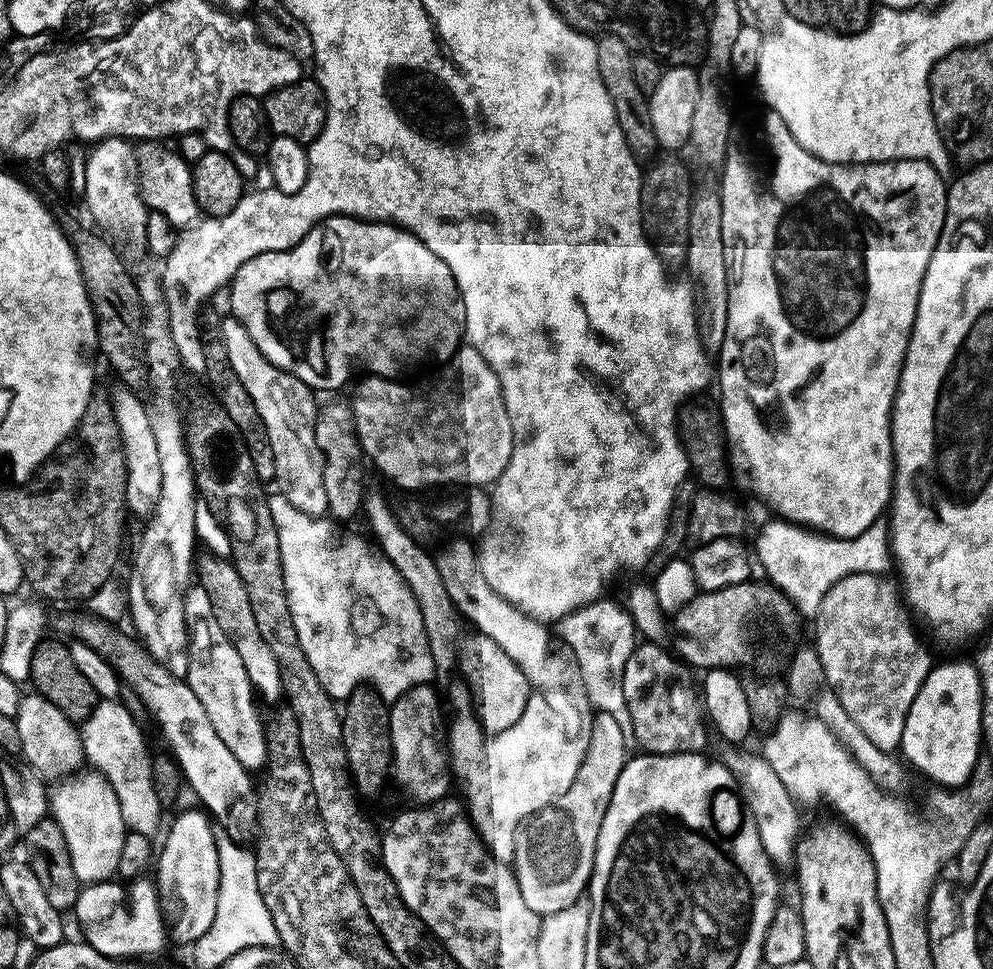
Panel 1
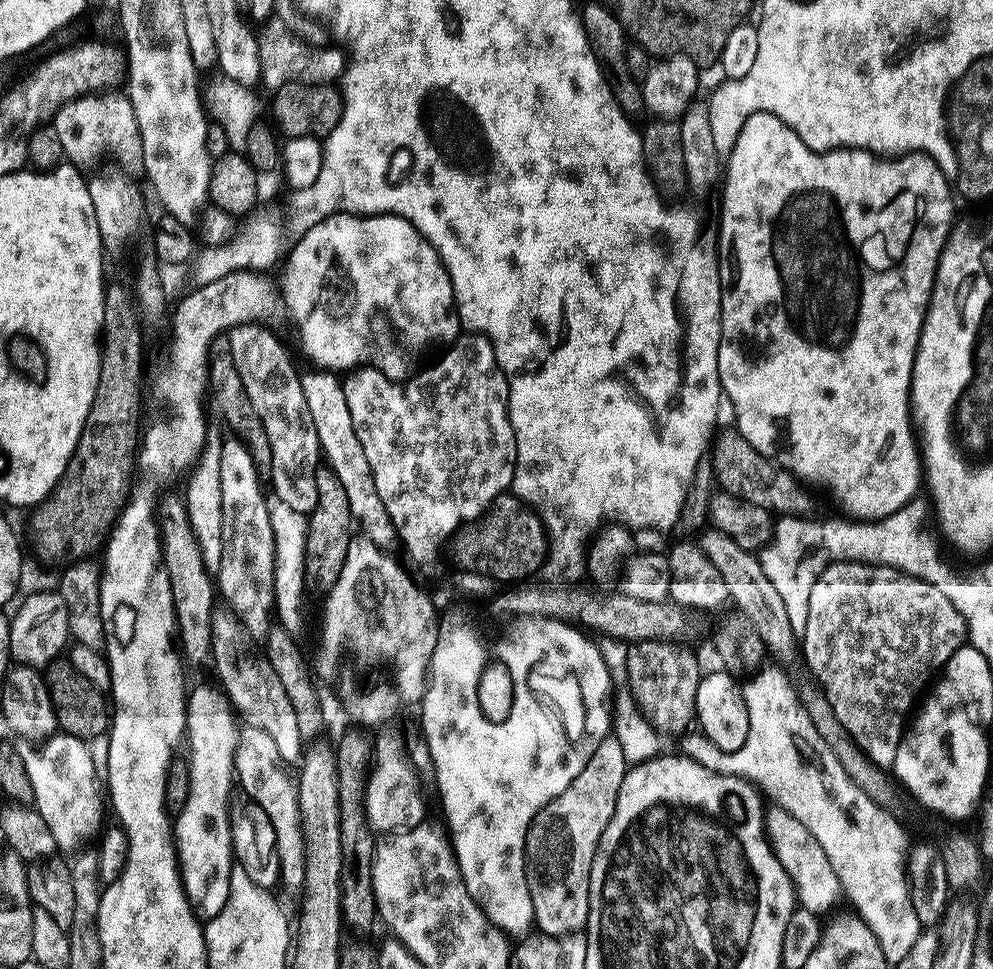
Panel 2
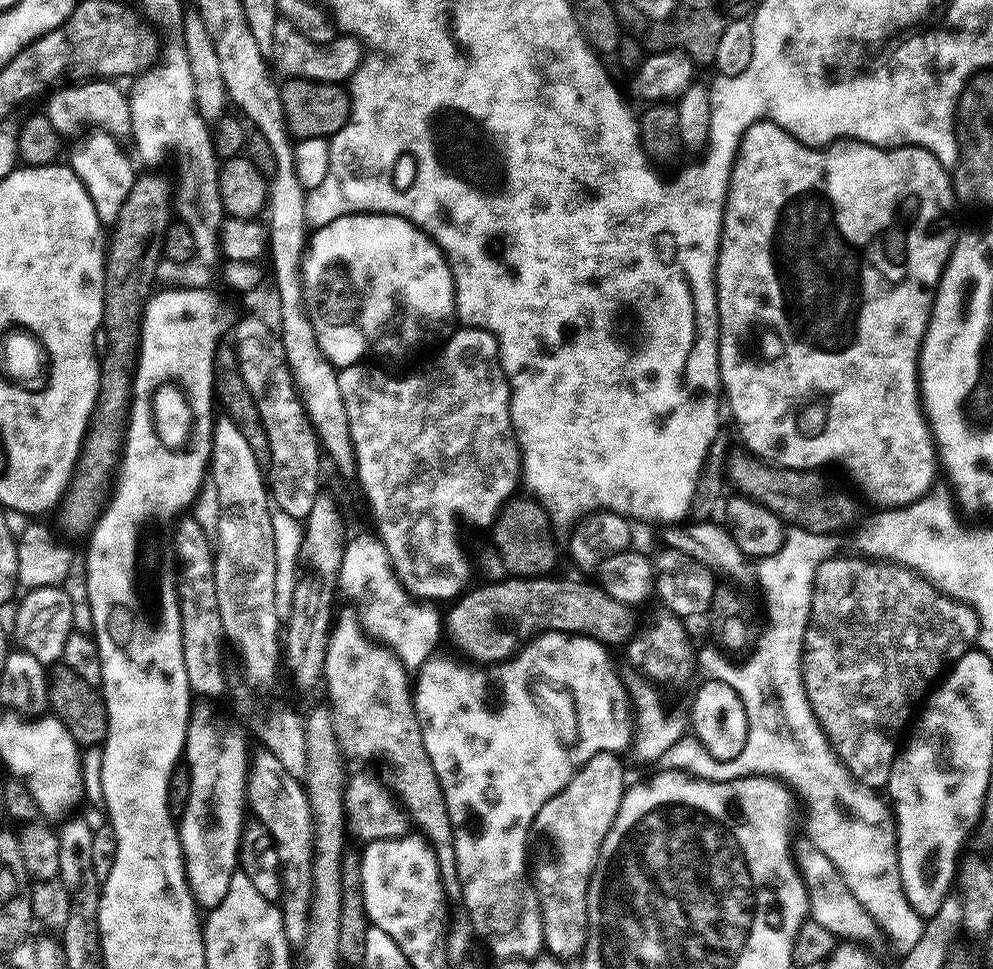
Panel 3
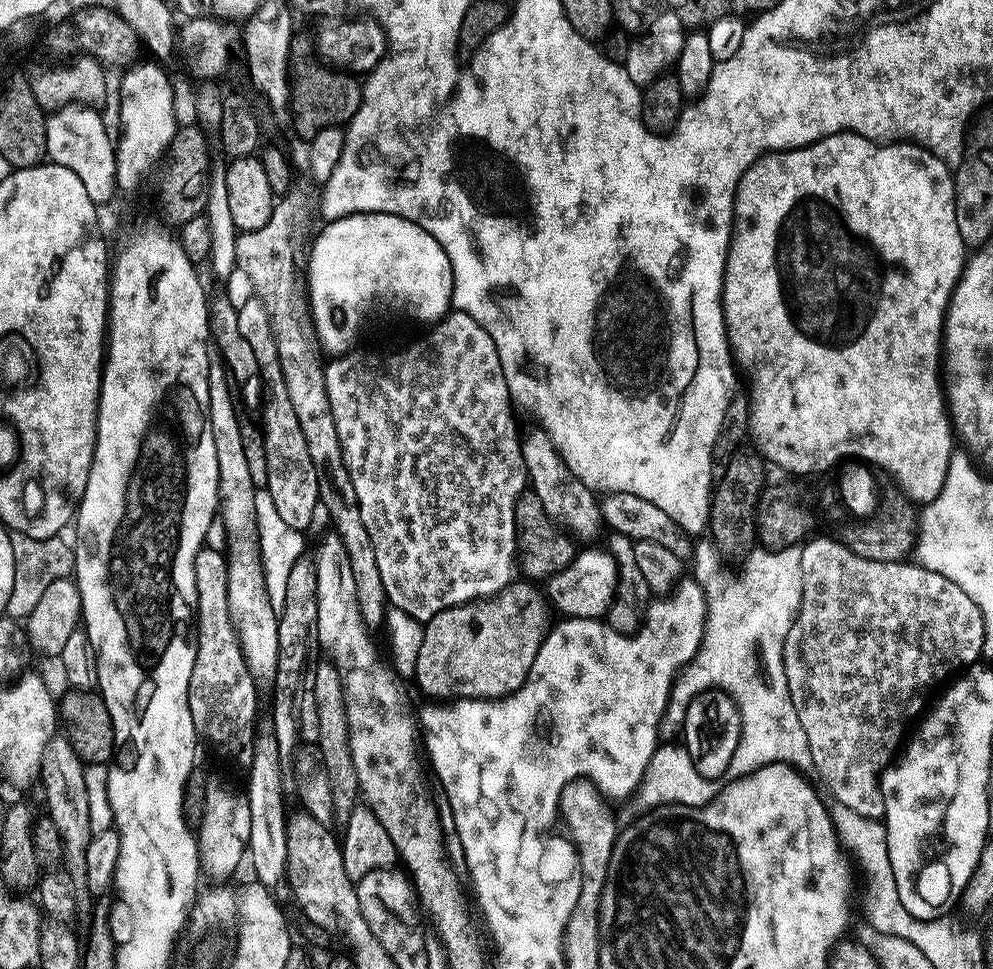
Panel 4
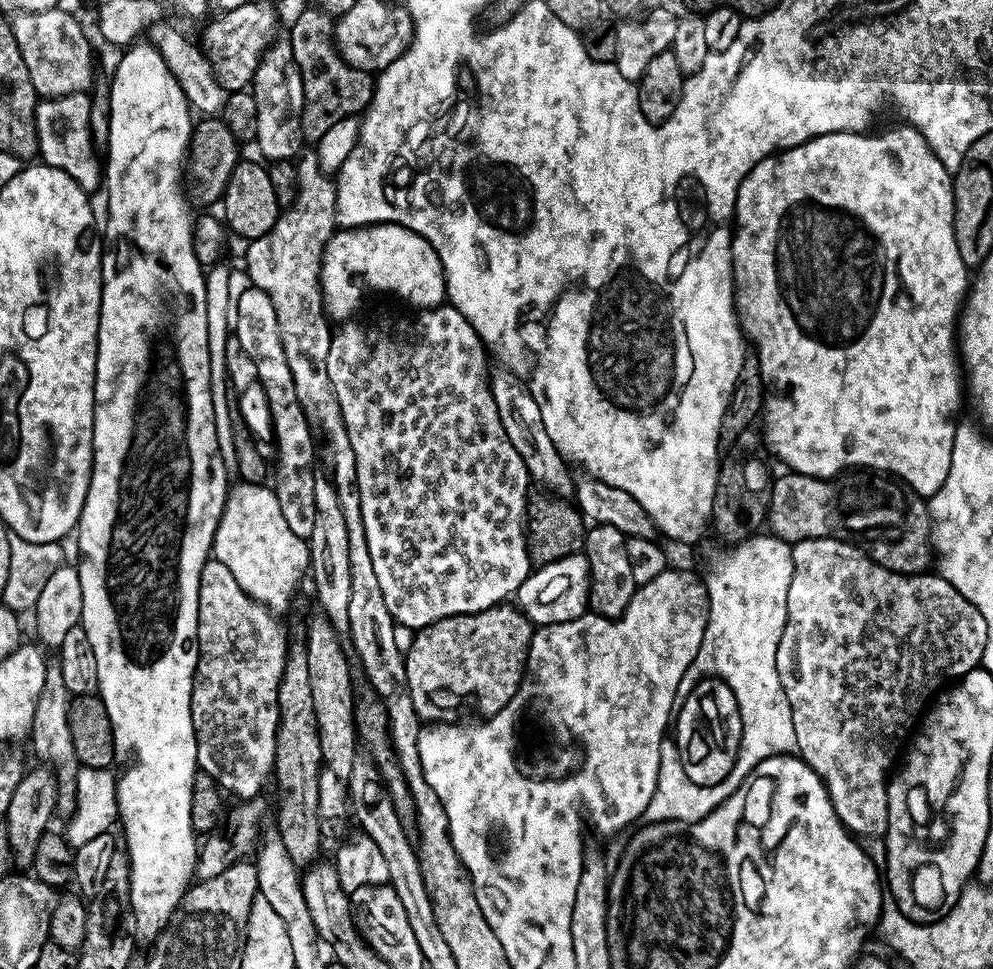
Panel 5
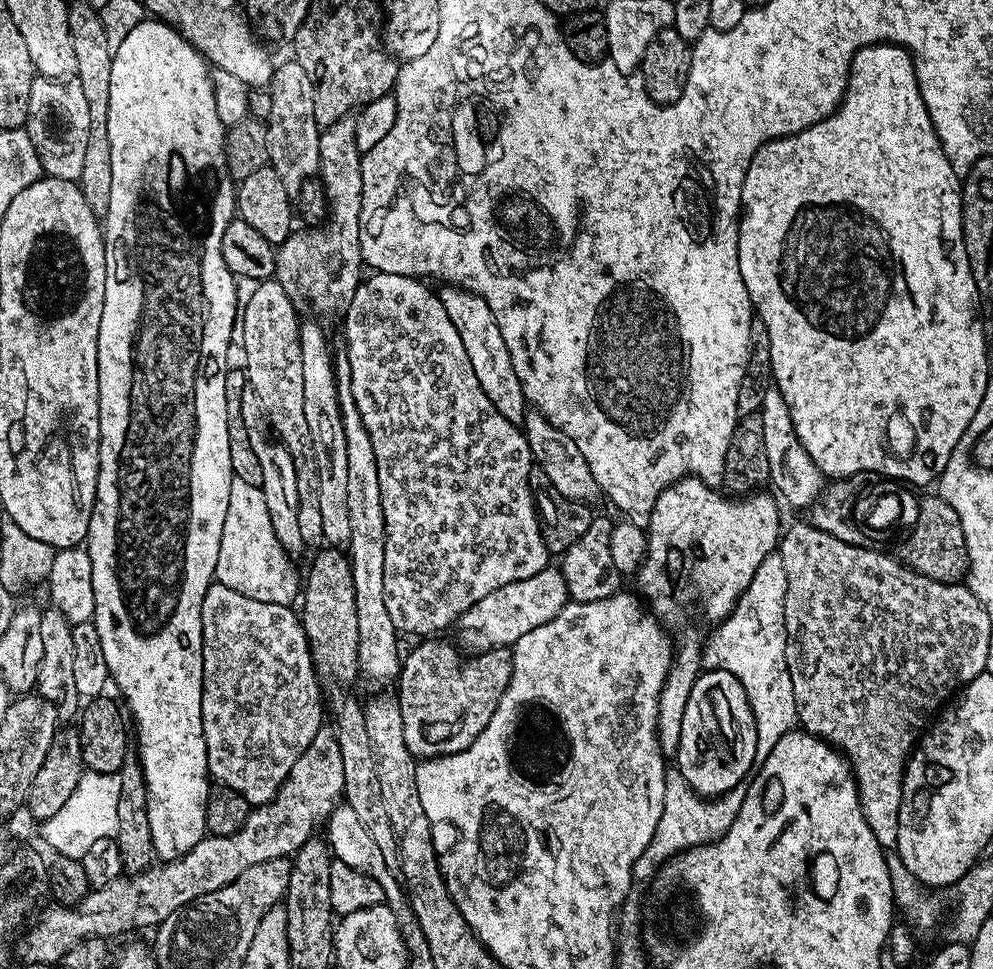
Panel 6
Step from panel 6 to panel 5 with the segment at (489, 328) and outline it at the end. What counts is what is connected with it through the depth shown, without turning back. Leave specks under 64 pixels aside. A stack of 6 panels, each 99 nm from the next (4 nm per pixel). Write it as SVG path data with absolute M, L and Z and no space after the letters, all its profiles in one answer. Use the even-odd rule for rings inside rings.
M500 368L497 371L493 371L489 379L492 397L495 400L495 406L498 407L499 417L502 418L506 436L510 438L514 450L518 451L523 462L526 463L529 479L535 485L540 484L544 487L541 489L558 498L573 497L575 495L573 475L568 474L567 461L554 446L550 434L546 431L546 426L543 425L542 412L537 402L529 394L525 385L508 370Z

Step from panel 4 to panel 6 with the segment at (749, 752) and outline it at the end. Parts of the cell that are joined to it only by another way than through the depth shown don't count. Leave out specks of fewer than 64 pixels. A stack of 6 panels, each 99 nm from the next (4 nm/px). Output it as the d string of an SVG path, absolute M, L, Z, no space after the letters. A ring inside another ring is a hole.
M765 562L756 571L756 577L752 579L749 590L745 593L744 602L748 607L744 614L731 615L725 621L719 623L719 628L704 648L704 660L711 667L724 669L734 678L742 682L746 692L746 698L750 704L750 710L756 723L756 739L761 745L771 746L778 742L785 734L797 727L796 703L794 702L794 690L790 682L790 674L785 662L785 602L786 594L786 570L779 563Z

